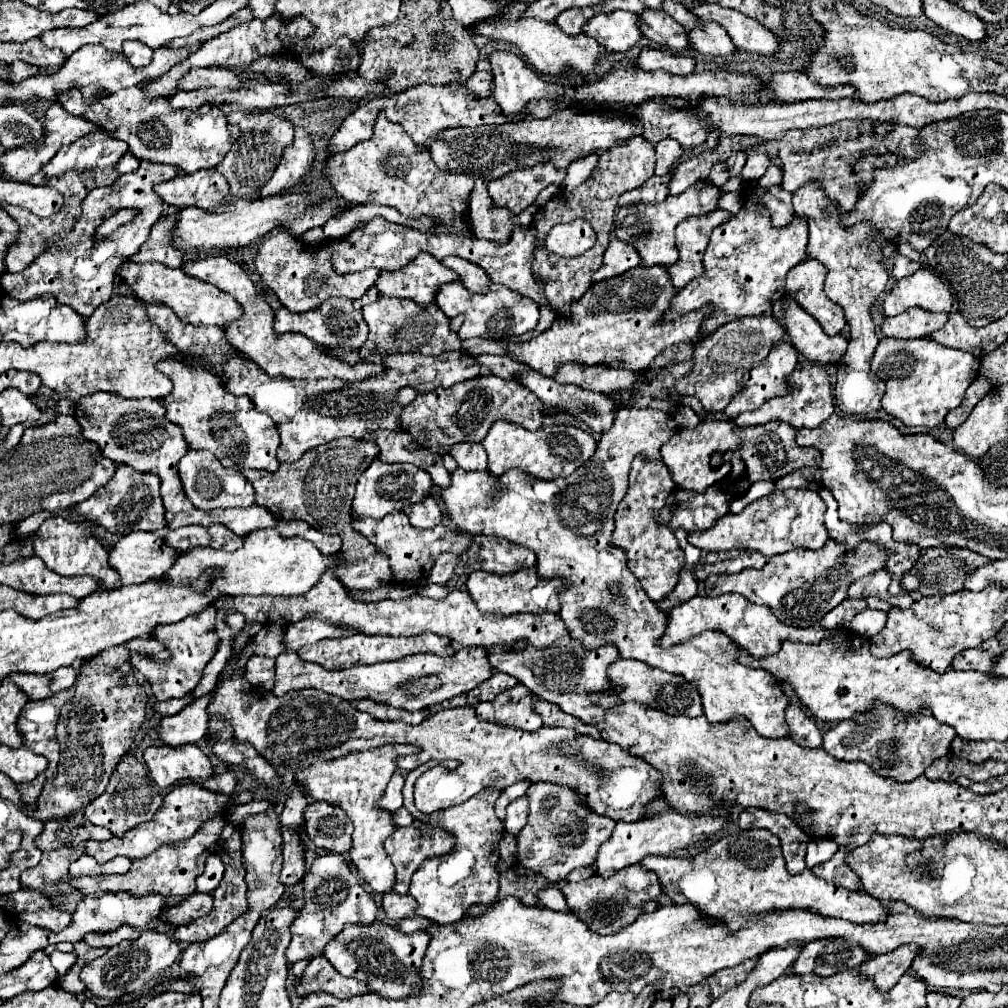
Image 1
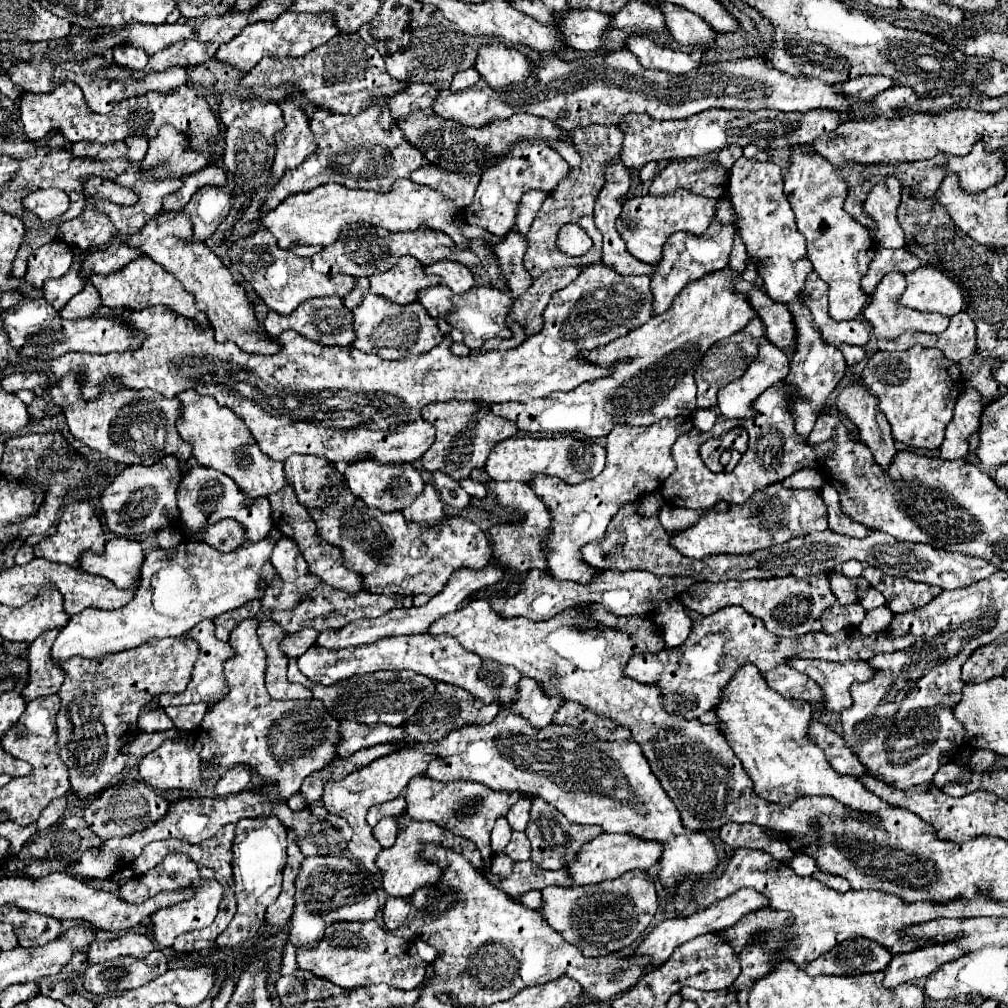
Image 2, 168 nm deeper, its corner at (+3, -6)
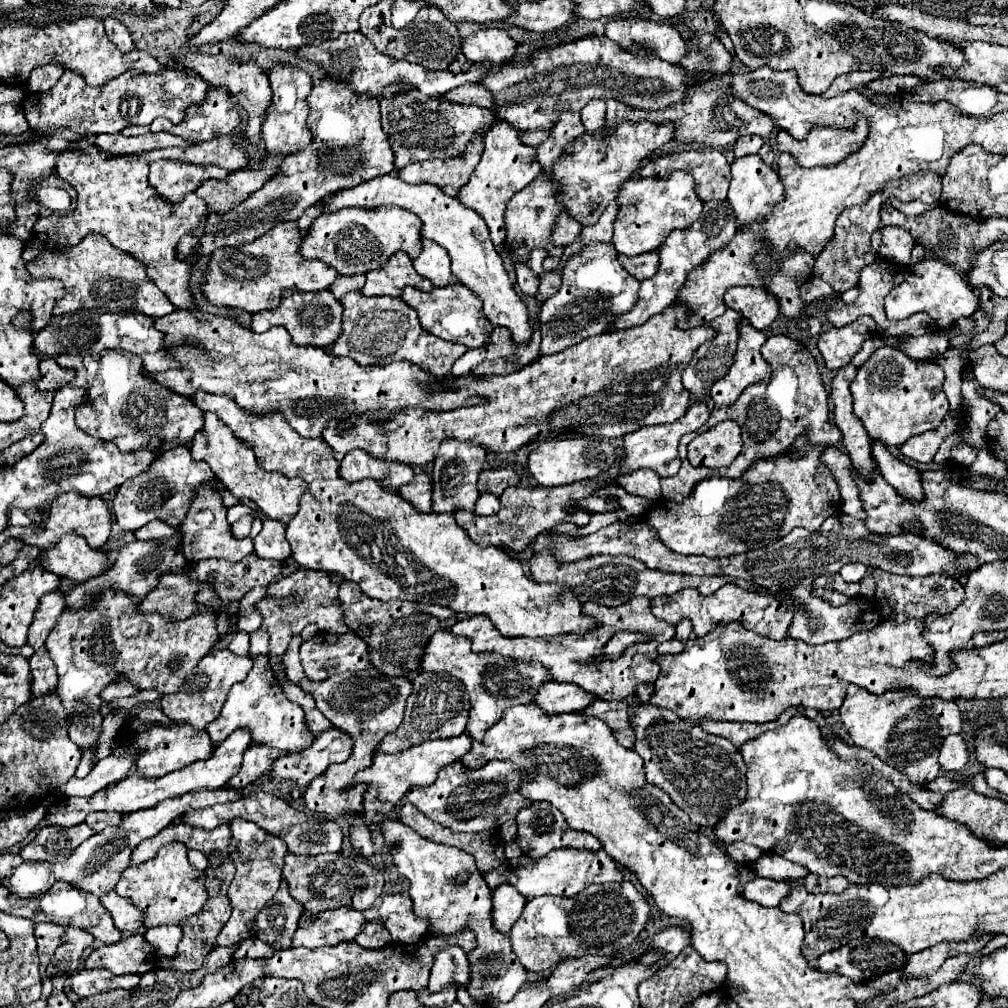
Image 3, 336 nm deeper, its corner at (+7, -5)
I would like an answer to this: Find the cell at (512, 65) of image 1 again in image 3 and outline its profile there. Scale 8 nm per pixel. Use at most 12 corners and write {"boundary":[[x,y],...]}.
{"boundary":[[485,28],[463,38],[471,62],[503,64],[517,42],[505,28]]}

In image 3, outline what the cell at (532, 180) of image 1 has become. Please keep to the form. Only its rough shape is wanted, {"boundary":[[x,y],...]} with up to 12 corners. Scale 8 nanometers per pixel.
{"boundary":[[503,120],[459,202],[483,216],[495,246],[513,194],[541,172],[535,148]]}

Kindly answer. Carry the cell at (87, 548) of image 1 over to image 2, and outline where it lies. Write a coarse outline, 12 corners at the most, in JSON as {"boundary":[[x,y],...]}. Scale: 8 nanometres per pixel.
{"boundary":[[71,501],[57,533],[35,557],[77,567],[79,555],[101,555],[105,533],[95,507]]}

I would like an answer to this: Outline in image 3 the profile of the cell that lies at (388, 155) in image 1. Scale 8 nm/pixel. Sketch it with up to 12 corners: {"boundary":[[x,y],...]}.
{"boundary":[[343,80],[309,94],[311,144],[177,256],[199,260],[391,174],[379,100]]}

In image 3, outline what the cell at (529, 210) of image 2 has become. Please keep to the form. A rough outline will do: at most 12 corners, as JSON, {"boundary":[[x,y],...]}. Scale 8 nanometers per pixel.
{"boundary":[[615,120],[589,132],[509,200],[505,250],[543,272],[565,248],[551,228],[565,210],[595,224],[619,184],[675,126]]}

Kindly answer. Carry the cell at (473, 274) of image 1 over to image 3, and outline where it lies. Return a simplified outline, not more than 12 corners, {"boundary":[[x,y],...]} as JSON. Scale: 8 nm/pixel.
{"boundary":[[423,238],[423,250],[413,260],[417,274],[435,286],[451,280],[449,256]]}

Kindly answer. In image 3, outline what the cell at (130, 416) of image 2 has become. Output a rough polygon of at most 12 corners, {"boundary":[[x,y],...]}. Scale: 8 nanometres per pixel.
{"boundary":[[107,350],[57,356],[89,392],[77,426],[119,446],[171,448],[203,428],[195,404]]}

